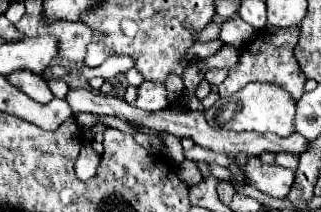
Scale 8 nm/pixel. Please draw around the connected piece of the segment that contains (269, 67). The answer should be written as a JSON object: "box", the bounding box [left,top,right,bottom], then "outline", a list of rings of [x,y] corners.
{"box":[219,27,305,99],"outline":[[[289,27],[289,29],[261,29],[261,33],[255,37],[255,41],[251,41],[249,45],[245,45],[241,49],[241,57],[237,61],[235,67],[229,69],[229,77],[219,85],[219,95],[221,97],[231,97],[235,91],[239,91],[241,87],[245,87],[251,81],[259,81],[259,83],[273,83],[283,87],[293,99],[299,99],[303,95],[303,85],[305,85],[305,75],[301,73],[293,49],[297,45],[301,29],[299,27]]]}

